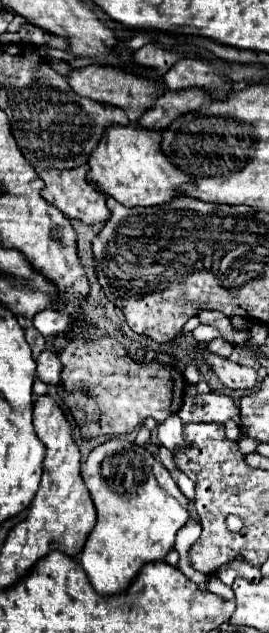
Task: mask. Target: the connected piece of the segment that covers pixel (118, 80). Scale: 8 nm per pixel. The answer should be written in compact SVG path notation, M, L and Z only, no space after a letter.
M88 65L84 69L72 69L72 73L66 77L70 87L74 89L74 93L78 93L80 97L88 97L92 101L104 103L104 105L114 105L120 107L130 121L136 121L136 117L140 117L140 113L144 113L144 109L150 109L154 105L154 101L158 99L158 95L162 95L162 85L152 83L144 77L136 77L124 71L118 71L114 67L100 67L100 65Z

